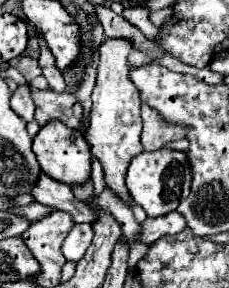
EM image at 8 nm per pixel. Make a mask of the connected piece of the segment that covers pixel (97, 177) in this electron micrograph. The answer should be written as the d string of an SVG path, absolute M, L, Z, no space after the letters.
M100 162L92 164L92 184L94 184L94 196L100 196L102 190L106 188L104 186L104 174L100 170Z

